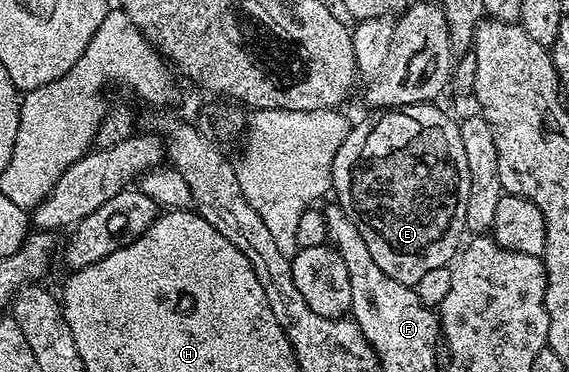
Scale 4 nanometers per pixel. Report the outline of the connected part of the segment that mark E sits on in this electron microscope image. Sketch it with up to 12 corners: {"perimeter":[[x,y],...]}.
{"perimeter":[[436,103],[350,127],[332,195],[415,286],[466,235],[461,125]]}

